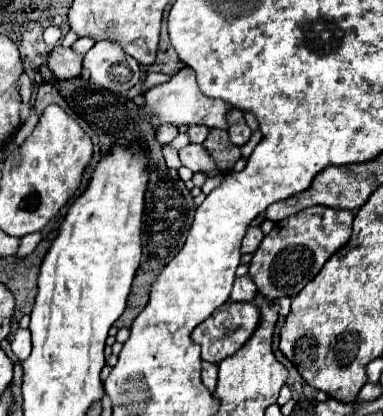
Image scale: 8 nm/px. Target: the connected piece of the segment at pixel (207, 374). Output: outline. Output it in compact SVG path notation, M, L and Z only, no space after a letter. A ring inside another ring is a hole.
M203 361L201 379L203 379L205 387L207 387L209 391L213 391L213 389L215 389L215 383L217 383L217 365L215 365L215 363L205 363L205 361Z

